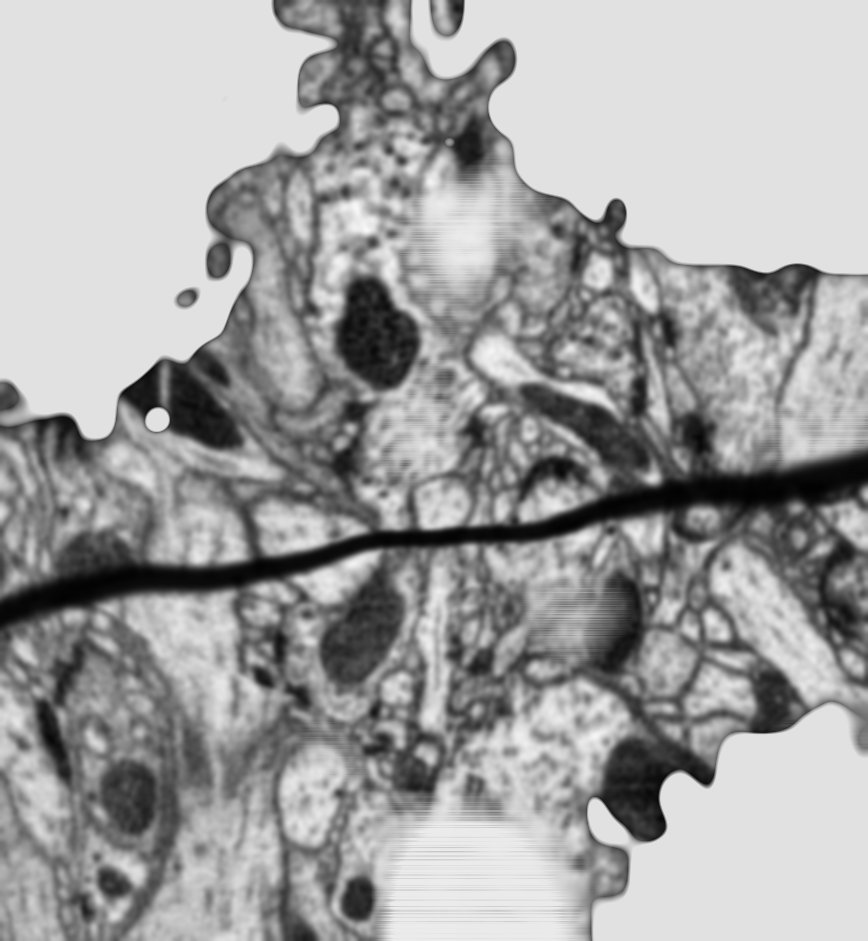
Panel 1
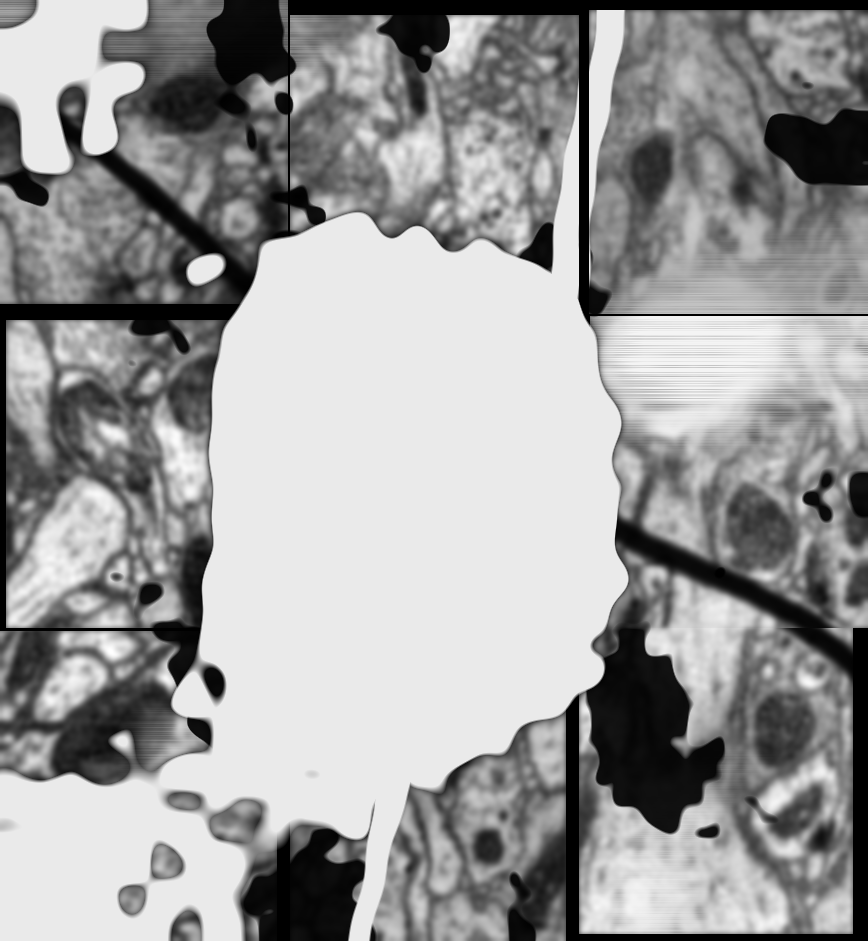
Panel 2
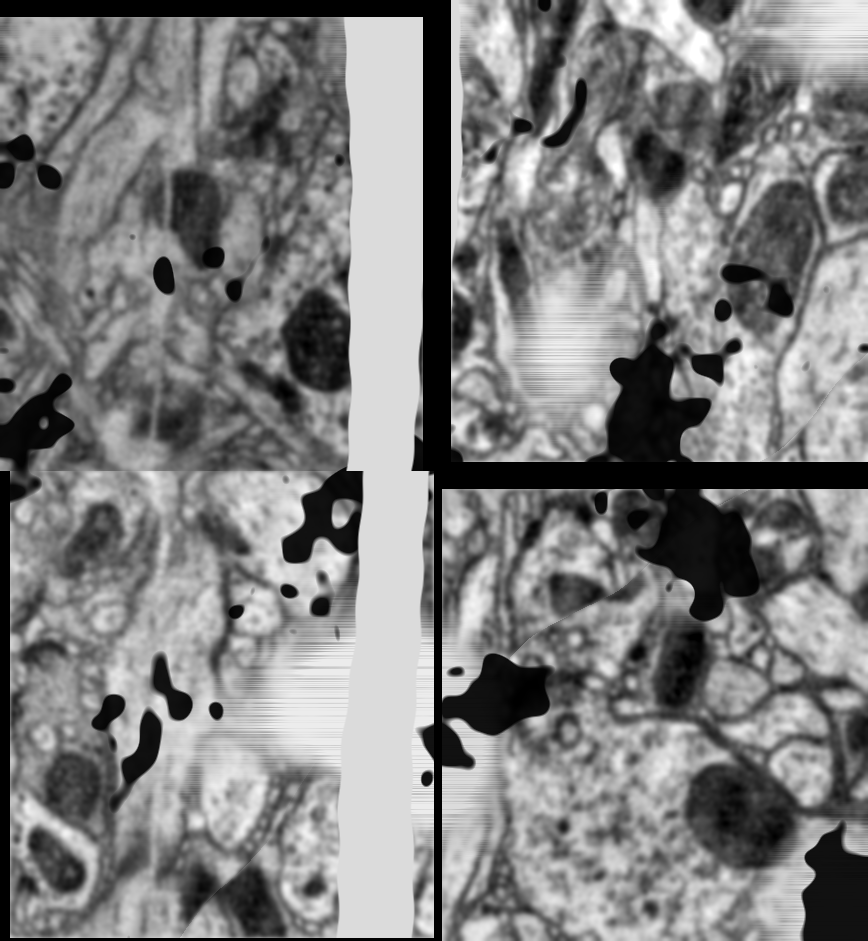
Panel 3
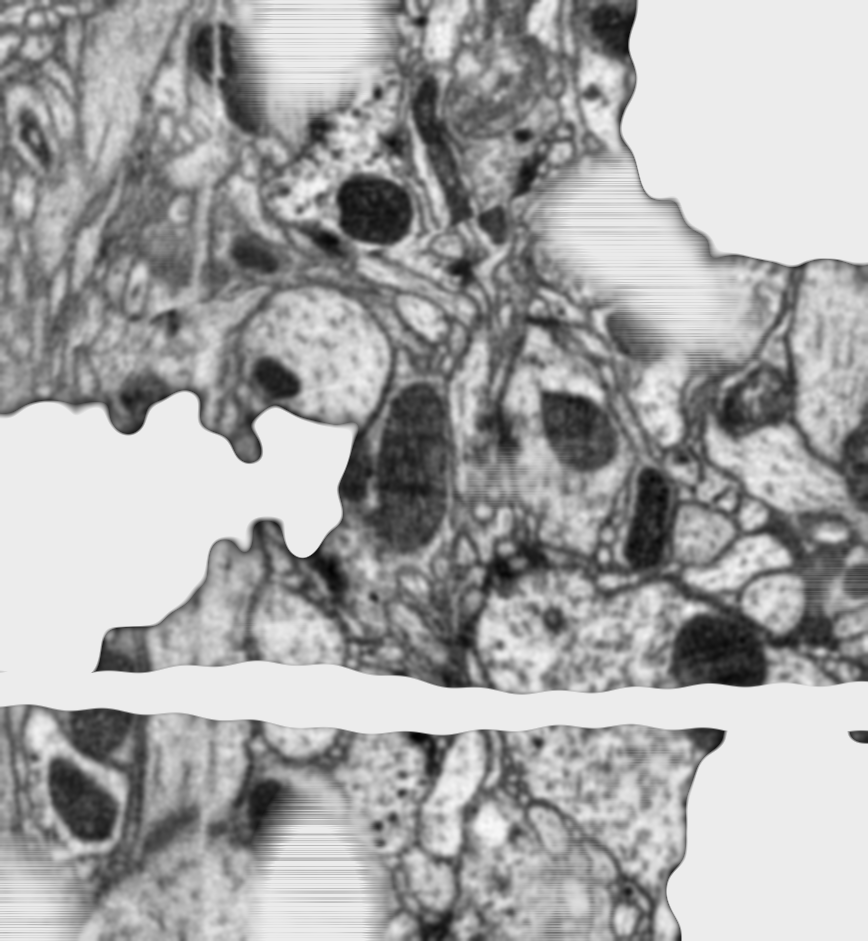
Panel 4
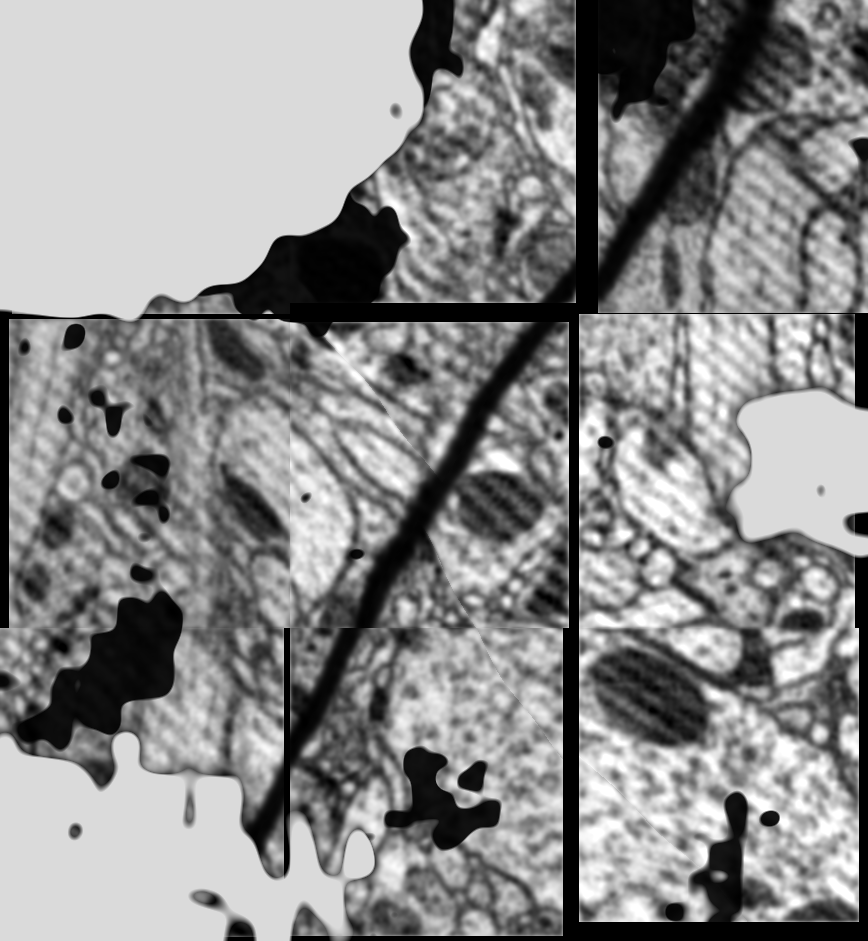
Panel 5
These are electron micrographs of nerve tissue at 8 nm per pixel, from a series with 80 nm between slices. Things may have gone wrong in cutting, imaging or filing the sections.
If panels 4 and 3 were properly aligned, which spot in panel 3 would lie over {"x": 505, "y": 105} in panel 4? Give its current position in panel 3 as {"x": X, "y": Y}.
{"x": 575, "y": 222}

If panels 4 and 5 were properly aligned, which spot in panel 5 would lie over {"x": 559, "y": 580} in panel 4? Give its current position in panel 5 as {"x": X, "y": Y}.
{"x": 472, "y": 638}

